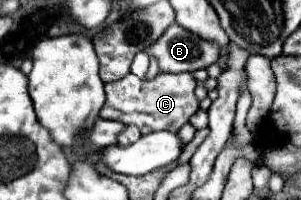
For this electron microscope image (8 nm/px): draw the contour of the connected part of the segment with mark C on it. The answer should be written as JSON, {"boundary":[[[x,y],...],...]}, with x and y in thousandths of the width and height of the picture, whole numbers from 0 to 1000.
{"boundary":[[[538,360],[518,390],[485,400],[485,410],[452,390],[445,370],[425,370],[419,390],[405,390],[392,410],[346,420],[352,510],[332,550],[332,590],[445,620],[465,640],[472,670],[525,660],[525,650],[591,660],[631,600],[631,580],[658,550],[645,430],[651,430],[651,400],[625,360],[598,360],[598,370]]]}

